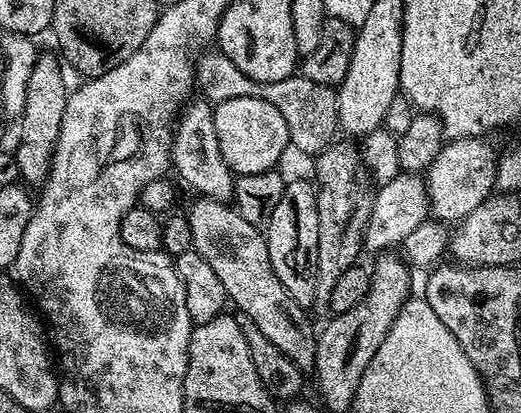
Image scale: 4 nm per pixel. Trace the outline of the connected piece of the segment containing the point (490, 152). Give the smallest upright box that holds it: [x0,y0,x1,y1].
[427,137,499,223]

